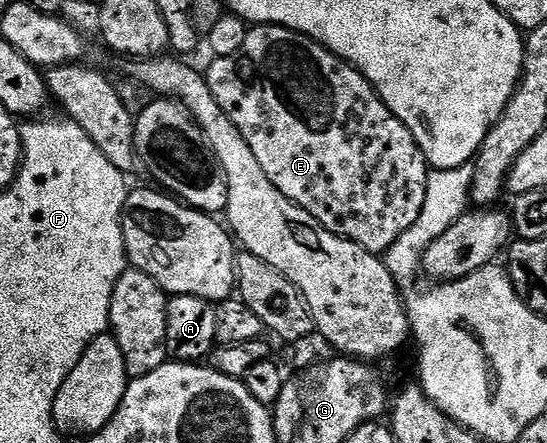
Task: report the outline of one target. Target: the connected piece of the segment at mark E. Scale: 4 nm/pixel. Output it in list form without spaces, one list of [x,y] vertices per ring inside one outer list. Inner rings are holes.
[[[253,25],[249,29],[242,48],[238,48],[238,52],[234,52],[234,56],[213,57],[211,61],[208,70],[206,69],[210,92],[214,96],[214,100],[218,100],[218,104],[224,109],[226,116],[230,116],[234,128],[238,128],[242,140],[246,140],[246,144],[250,144],[250,152],[254,152],[254,160],[258,160],[258,164],[262,164],[262,172],[266,172],[270,184],[274,184],[274,188],[278,188],[278,192],[282,192],[282,196],[286,196],[294,204],[298,204],[303,210],[310,212],[310,216],[314,216],[314,220],[318,220],[318,224],[326,227],[330,232],[348,238],[354,244],[366,248],[377,256],[387,254],[388,249],[398,240],[398,236],[402,236],[402,232],[406,232],[406,228],[410,228],[410,224],[414,224],[414,220],[418,220],[418,216],[426,204],[430,167],[428,161],[424,159],[423,152],[418,148],[414,136],[406,128],[406,124],[402,124],[402,120],[398,120],[394,116],[394,112],[390,112],[387,104],[376,94],[376,89],[343,58],[339,58],[338,55],[327,50],[324,45],[314,41],[313,38],[308,38],[296,30],[290,30],[287,26]]]

